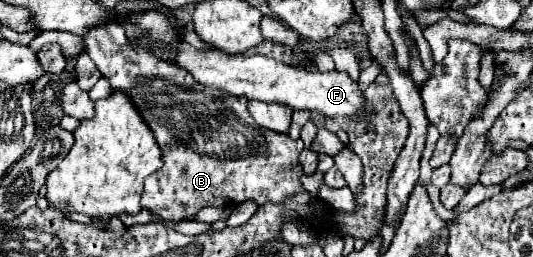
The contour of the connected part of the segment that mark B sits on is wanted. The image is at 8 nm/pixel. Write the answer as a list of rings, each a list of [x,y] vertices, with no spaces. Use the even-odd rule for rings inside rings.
[[[108,22],[105,26],[93,28],[83,40],[86,52],[92,56],[102,76],[110,82],[112,92],[122,92],[132,100],[162,150],[164,166],[156,172],[156,176],[148,176],[144,180],[142,208],[152,210],[164,220],[178,222],[182,218],[192,220],[194,212],[204,206],[236,206],[246,200],[252,200],[258,206],[264,202],[284,204],[288,198],[302,192],[302,166],[298,162],[302,140],[290,140],[288,134],[270,132],[254,124],[246,108],[246,98],[230,96],[228,92],[214,92],[212,88],[198,84],[188,70],[176,64],[168,64],[146,50],[130,48],[125,28],[117,22]],[[178,160],[184,162],[182,168],[176,164]]]

